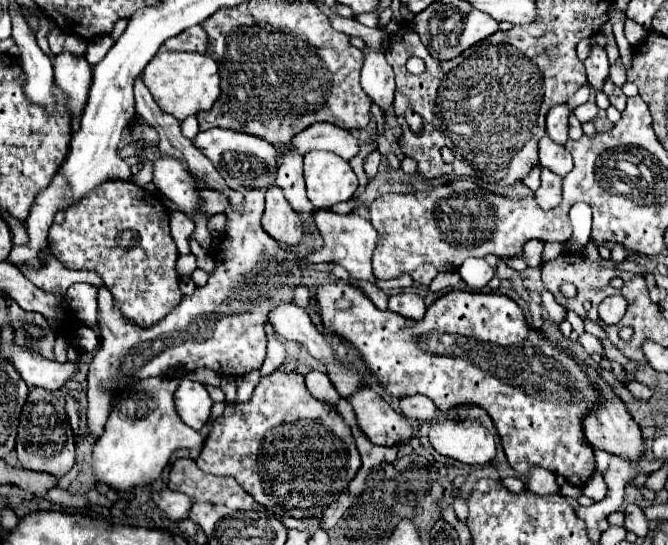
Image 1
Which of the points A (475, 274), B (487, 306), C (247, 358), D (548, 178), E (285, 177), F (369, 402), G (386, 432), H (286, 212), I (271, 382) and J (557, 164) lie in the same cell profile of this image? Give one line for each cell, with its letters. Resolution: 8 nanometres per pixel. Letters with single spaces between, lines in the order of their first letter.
A
B
C
D
E
F G
H
I
J

